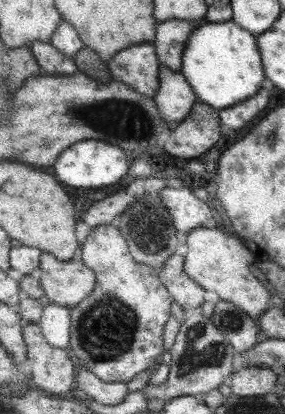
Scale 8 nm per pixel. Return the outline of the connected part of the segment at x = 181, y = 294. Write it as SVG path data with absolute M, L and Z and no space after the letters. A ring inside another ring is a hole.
M173 253L160 268L160 281L173 297L173 302L185 313L200 308L203 303L204 288L197 285L197 282L184 272L184 257Z

